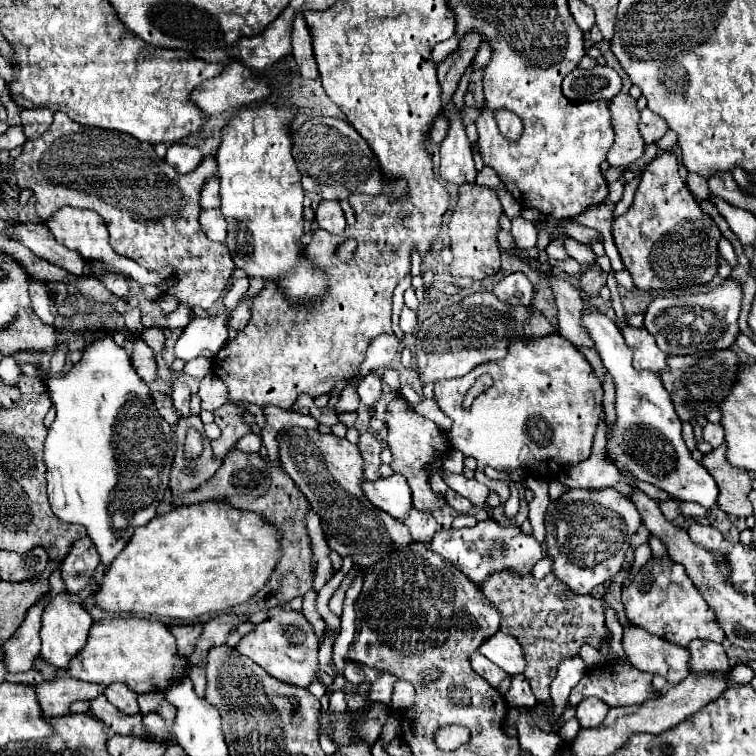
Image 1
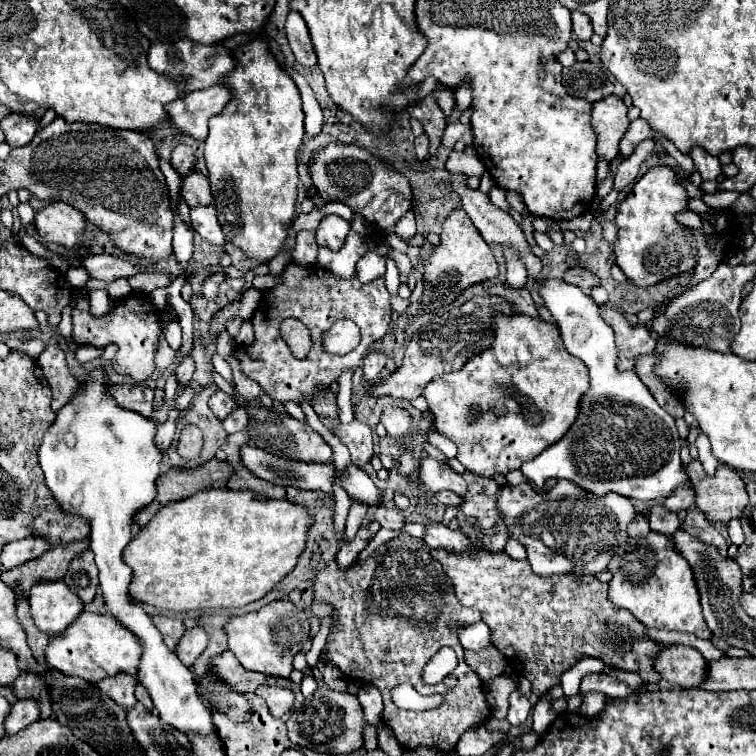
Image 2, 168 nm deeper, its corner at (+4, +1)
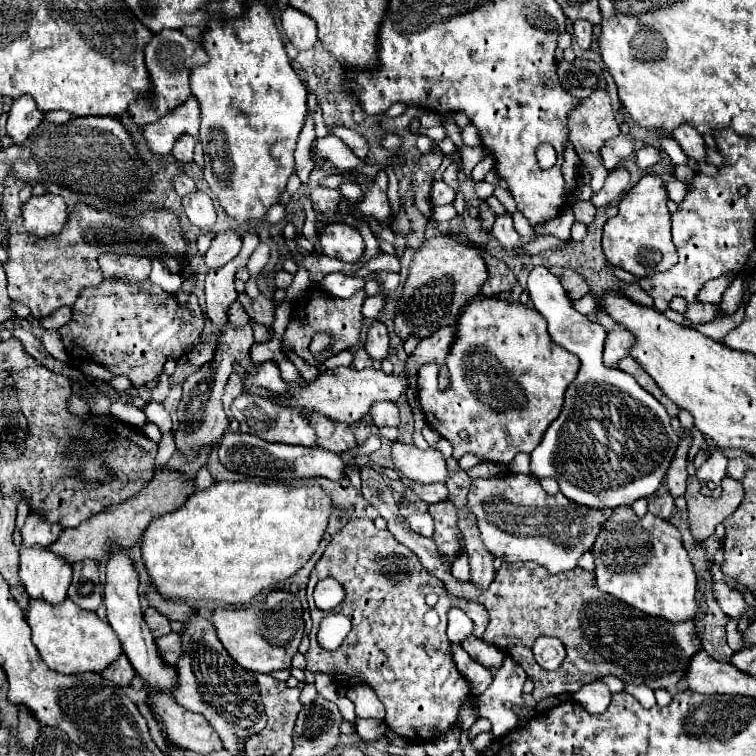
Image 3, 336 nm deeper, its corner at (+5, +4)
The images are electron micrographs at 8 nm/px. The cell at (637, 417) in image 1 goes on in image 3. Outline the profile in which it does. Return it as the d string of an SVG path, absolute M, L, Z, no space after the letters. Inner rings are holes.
M534 267L530 271L526 289L534 303L534 309L546 319L552 341L580 359L580 371L566 389L564 407L558 419L552 421L540 445L530 455L532 475L538 479L554 477L560 485L560 493L564 493L564 497L568 497L572 503L600 511L620 505L632 505L640 497L650 497L660 487L672 455L676 453L676 447L680 443L678 433L670 425L670 415L650 393L646 393L636 383L636 379L620 369L610 369L602 363L606 331L598 323L588 321L584 315L572 309L572 301L566 297L564 287L546 267Z

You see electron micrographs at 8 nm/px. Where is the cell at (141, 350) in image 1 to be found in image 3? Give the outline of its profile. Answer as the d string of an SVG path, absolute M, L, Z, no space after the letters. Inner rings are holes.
M104 253L104 257L98 259L100 269L104 273L104 281L98 287L82 289L80 297L72 305L72 319L70 323L62 325L58 329L62 343L66 347L66 353L74 361L92 361L102 367L106 367L112 375L126 375L134 387L144 387L150 381L154 381L168 359L178 361L192 345L196 345L202 337L204 327L204 315L198 305L196 295L190 295L190 299L182 305L176 295L166 293L158 285L150 283L150 259L148 257L130 257L130 255L116 255L116 253Z

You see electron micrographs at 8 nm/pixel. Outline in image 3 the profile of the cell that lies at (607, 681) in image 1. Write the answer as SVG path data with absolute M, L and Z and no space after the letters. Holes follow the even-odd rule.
M626 685L626 691L632 693L640 701L640 705L644 705L644 707L652 707L656 703L654 691L646 685Z

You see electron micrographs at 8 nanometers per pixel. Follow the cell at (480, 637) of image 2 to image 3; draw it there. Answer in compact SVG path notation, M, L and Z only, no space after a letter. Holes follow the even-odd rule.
M450 609L450 613L448 613L448 639L452 643L462 643L472 633L472 629L474 629L472 621L460 609Z

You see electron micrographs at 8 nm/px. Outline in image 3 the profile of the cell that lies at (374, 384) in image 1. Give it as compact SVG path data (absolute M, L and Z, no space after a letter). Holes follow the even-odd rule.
M374 321L372 327L368 329L366 351L372 359L378 359L378 361L386 359L386 355L388 355L388 333L386 333L386 325L382 321Z

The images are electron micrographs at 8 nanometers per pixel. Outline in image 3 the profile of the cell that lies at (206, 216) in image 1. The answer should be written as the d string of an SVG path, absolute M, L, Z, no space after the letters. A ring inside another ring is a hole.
M196 191L196 193L188 195L188 197L184 197L182 207L184 207L188 219L192 221L192 225L196 225L196 227L210 229L214 225L214 221L216 221L214 201L202 191Z

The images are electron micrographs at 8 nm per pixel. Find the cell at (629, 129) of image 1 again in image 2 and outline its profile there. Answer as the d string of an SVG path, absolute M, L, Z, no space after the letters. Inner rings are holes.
M615 94L595 102L591 124L597 132L597 156L611 162L619 154L619 142L631 124L625 102Z

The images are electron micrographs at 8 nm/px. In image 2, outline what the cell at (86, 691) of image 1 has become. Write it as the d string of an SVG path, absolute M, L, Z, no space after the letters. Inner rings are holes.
M17 700L11 708L11 714L5 720L5 730L9 736L17 734L21 728L29 726L39 718L39 704L37 700Z

